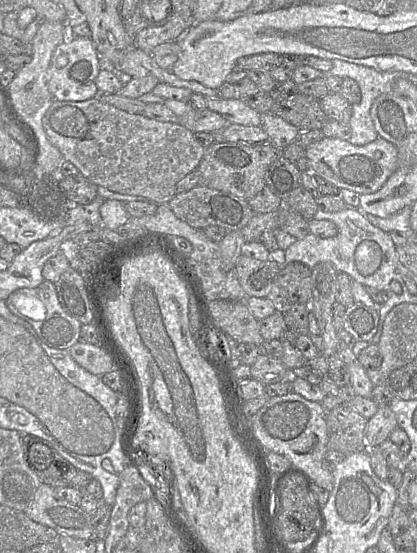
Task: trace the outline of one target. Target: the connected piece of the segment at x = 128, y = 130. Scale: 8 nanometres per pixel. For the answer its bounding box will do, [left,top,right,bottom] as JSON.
[42,97,206,204]

